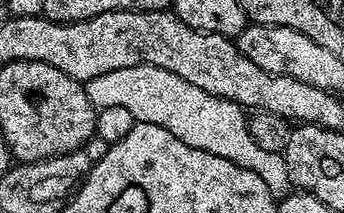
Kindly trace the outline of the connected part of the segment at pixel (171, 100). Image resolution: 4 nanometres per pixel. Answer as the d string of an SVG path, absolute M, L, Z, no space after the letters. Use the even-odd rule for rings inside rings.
M149 63L114 69L114 73L102 73L102 77L87 80L86 90L93 107L122 105L122 109L130 109L130 113L134 113L138 123L162 125L174 133L178 141L194 149L214 153L214 157L226 157L226 161L234 161L234 165L258 173L258 177L266 181L272 195L283 197L289 194L290 184L283 154L262 149L262 145L254 141L248 128L249 116L245 108L234 101L206 93L206 89L198 89L198 85L190 85L190 81L182 81L182 77Z

